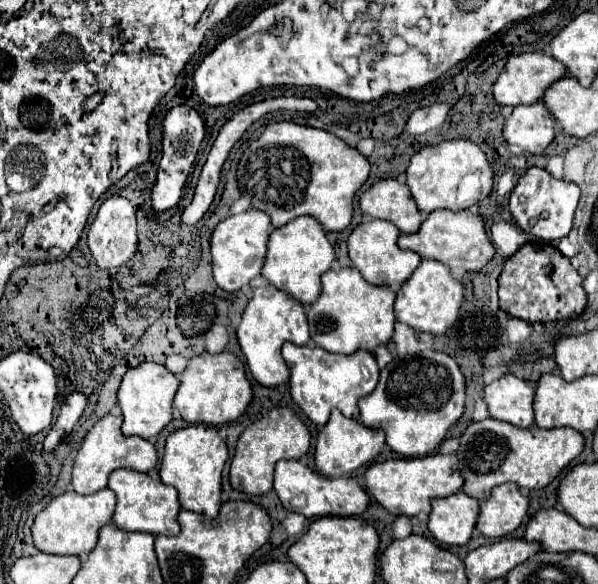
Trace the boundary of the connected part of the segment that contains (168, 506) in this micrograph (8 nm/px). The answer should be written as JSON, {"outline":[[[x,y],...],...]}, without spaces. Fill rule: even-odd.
{"outline":[[[118,469],[110,475],[108,487],[116,493],[118,505],[114,513],[114,525],[118,525],[124,531],[144,531],[152,535],[178,535],[178,491],[170,485],[164,485],[162,481],[152,479],[148,473],[132,471],[132,469]]]}

